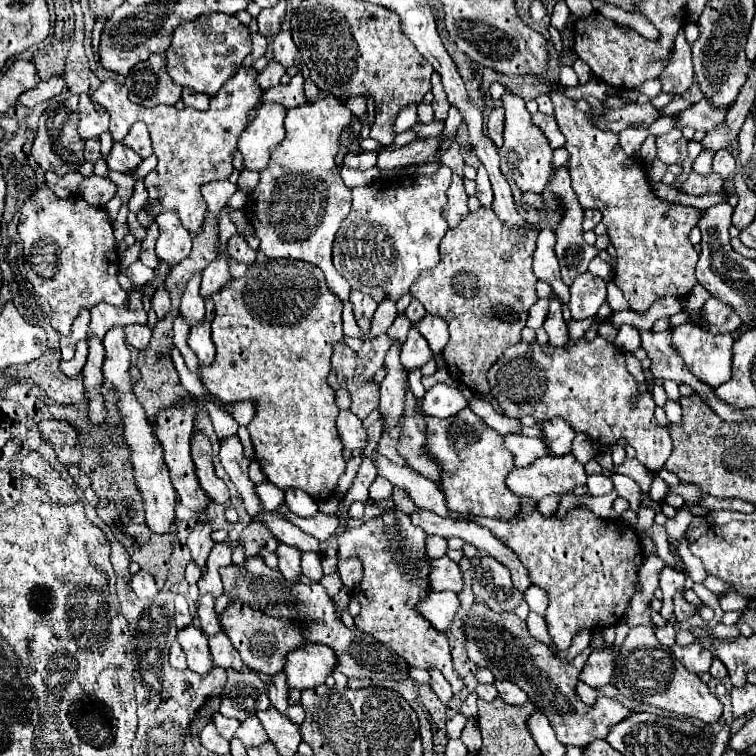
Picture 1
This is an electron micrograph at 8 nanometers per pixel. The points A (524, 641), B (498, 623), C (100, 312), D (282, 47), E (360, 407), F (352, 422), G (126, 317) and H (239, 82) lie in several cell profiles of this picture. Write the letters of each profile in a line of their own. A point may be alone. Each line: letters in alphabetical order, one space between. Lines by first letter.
A B
C G
D
E
F
H

